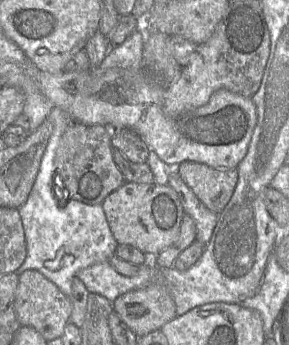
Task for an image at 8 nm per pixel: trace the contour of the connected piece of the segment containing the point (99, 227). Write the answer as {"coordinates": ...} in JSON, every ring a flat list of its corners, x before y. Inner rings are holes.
{"coordinates":[[53,107,47,119,53,123,53,131,31,192,25,203,18,208,25,232,27,255,16,272,20,275,26,270,38,270,70,297,72,281,78,271,97,263,109,262,119,244,101,204,86,204,70,198,63,201,67,193,54,194,56,151,62,134,72,120,59,107]]}

